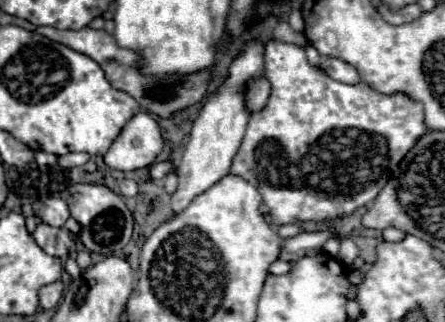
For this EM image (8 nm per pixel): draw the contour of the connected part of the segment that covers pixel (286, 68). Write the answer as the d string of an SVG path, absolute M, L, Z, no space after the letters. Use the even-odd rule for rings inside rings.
M275 40L267 42L265 72L271 80L273 92L267 108L251 114L241 148L233 158L231 174L249 180L263 194L263 202L271 208L275 224L319 224L351 216L357 208L375 200L401 158L413 148L417 138L427 132L423 124L423 106L419 102L407 98L405 94L379 94L365 82L353 86L337 82L319 68L313 68L305 58L305 50L295 44ZM307 154L309 162L301 162Z

